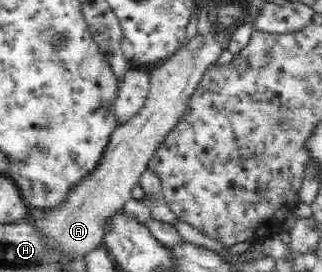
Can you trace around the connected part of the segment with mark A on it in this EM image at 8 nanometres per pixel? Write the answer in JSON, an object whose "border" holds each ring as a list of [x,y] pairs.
{"border":[[[218,16],[217,22],[210,24],[207,31],[198,30],[197,35],[193,36],[193,39],[190,40],[187,46],[179,49],[172,58],[169,58],[162,66],[159,66],[150,74],[149,92],[145,104],[133,118],[120,123],[114,130],[111,142],[109,142],[109,146],[107,146],[107,150],[105,150],[101,164],[96,172],[90,174],[90,177],[87,177],[86,181],[83,181],[78,186],[78,189],[75,189],[70,194],[70,199],[62,207],[59,207],[52,213],[44,214],[42,219],[35,222],[39,230],[42,230],[50,238],[54,238],[69,254],[73,256],[75,254],[86,254],[100,246],[103,241],[101,224],[111,214],[121,210],[123,204],[132,197],[132,190],[135,188],[137,181],[140,180],[140,176],[145,172],[145,168],[149,165],[151,156],[167,139],[167,136],[173,132],[172,130],[178,125],[178,122],[186,115],[190,105],[189,101],[199,83],[203,80],[207,70],[210,70],[211,66],[217,64],[221,52],[225,50],[221,39],[229,37],[226,35],[225,28],[226,26],[221,23],[221,18]]]}

